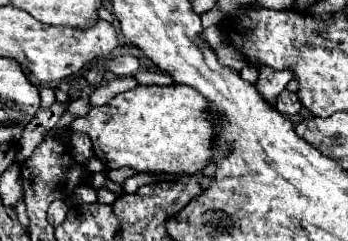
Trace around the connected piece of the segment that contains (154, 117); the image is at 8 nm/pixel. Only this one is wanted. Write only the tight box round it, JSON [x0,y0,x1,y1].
[72,85,216,175]

